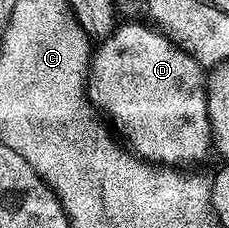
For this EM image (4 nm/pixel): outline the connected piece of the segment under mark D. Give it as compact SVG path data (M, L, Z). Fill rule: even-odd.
M138 20L127 21L119 25L112 37L100 43L90 59L88 93L90 101L109 119L113 129L128 143L129 149L147 162L186 164L182 162L194 162L211 153L203 67L191 54L185 54L165 34L149 24Z

